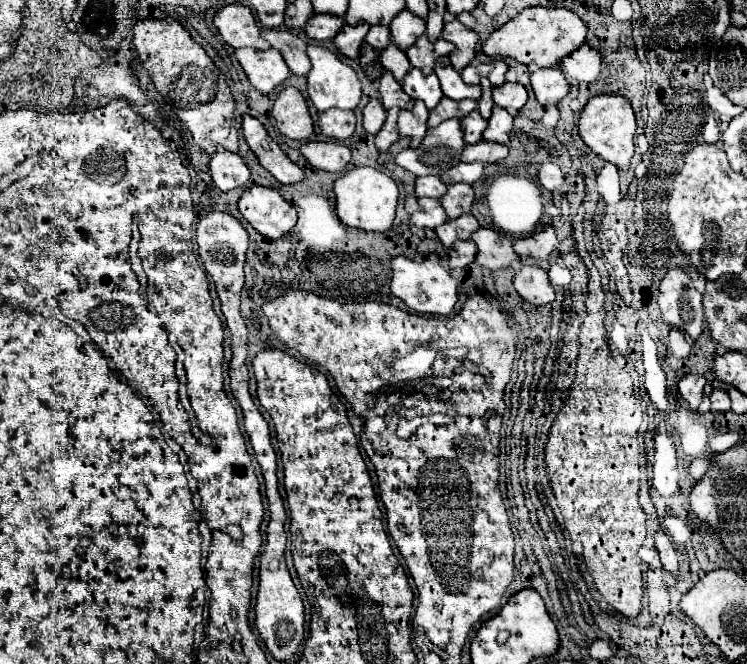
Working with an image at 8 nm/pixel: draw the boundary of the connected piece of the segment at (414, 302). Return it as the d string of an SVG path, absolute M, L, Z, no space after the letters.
M436 252L430 253L421 262L408 260L404 256L398 256L392 260L392 282L390 290L394 296L398 296L408 308L422 312L422 314L438 314L448 316L454 310L454 304L458 300L458 282L450 276L446 268L442 268L440 258Z

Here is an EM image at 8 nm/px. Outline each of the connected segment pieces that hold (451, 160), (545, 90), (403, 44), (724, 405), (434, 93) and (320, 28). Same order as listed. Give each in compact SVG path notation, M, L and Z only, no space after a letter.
M458 118L430 128L418 148L406 148L396 156L396 164L414 176L442 174L446 168L460 164L466 142L462 140L462 124Z
M538 68L530 74L530 82L542 106L558 104L570 90L560 68Z
M402 10L392 22L390 22L390 34L392 40L400 48L408 48L414 44L422 34L426 32L426 22L420 16L414 16L410 10Z
M716 388L712 394L710 394L710 410L712 412L726 412L730 410L730 398L728 398L728 392L722 390L722 388Z
M412 68L406 74L406 80L402 80L402 88L414 100L424 100L428 110L436 108L438 102L442 100L442 88L438 84L438 78L434 74L424 76L422 72L418 72L418 68Z
M314 14L308 24L304 26L308 38L324 42L324 40L332 40L344 26L344 18L340 16L330 16L330 14Z

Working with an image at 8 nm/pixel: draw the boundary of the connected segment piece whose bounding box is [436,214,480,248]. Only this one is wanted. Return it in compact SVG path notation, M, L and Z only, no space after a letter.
M464 214L456 220L448 220L442 226L436 228L438 238L442 240L442 244L448 248L458 240L470 240L470 236L480 228L478 220L472 214Z

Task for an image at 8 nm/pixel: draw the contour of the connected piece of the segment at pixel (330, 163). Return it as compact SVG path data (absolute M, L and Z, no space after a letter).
M308 142L300 148L302 156L320 170L326 172L344 172L350 164L350 148L340 142Z

